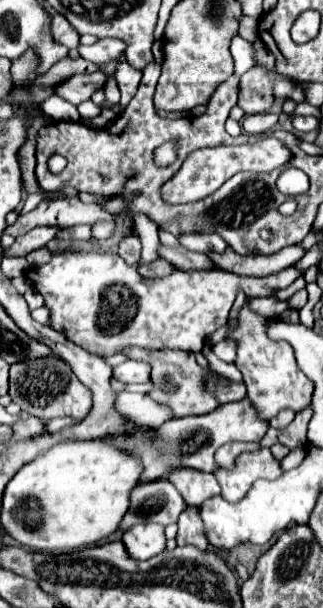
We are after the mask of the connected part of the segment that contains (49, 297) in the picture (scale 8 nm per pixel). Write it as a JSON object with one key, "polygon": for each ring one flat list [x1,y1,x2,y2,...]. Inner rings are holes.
{"polygon":[[63,250,55,252,45,266,27,270,25,276,45,298,45,306,51,312,53,326,57,324,59,332,63,332,71,342,79,344,87,352,117,354,125,346,143,346,151,350,169,348,197,354,205,346,207,336,227,324,237,290,251,290,251,296,273,296,275,290,287,288,299,276,303,276,303,272,297,266,291,266,267,278,249,278,231,274,221,268,211,268,195,272,173,270,165,278,149,280,137,272,137,266,129,266,117,252],[125,286,129,292,119,292],[103,292,107,296,103,312,115,314,117,320,131,322,127,322,125,326,109,326,113,330,103,328,99,320]]}

